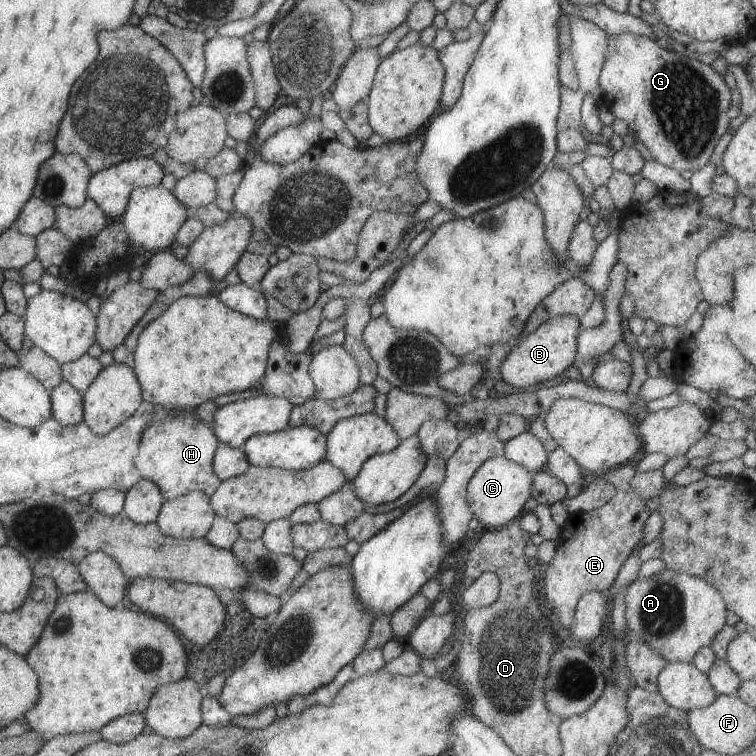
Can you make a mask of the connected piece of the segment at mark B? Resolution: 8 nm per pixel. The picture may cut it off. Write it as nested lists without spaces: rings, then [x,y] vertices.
[[[569,314],[558,315],[543,322],[534,332],[521,339],[499,364],[501,380],[514,388],[527,388],[563,373],[576,361],[579,318]]]

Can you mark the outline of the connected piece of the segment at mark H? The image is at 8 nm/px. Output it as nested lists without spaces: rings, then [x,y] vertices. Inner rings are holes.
[[[181,409],[179,412],[169,412],[167,416],[153,417],[142,428],[138,453],[133,457],[133,464],[143,478],[156,484],[164,500],[185,496],[193,490],[199,490],[207,497],[211,496],[220,484],[213,472],[213,456],[218,443],[212,429],[195,416],[187,416]]]

